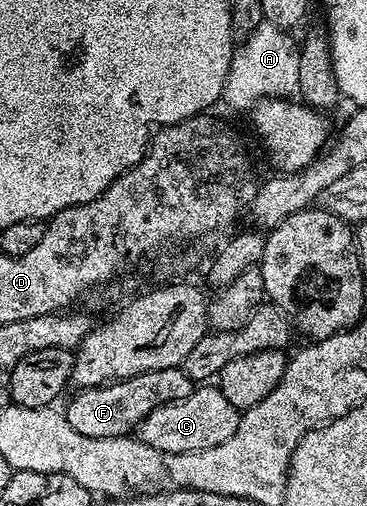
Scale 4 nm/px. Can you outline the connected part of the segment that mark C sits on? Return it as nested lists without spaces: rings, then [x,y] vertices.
[[[201,384],[193,389],[187,400],[155,408],[155,412],[148,414],[141,422],[139,437],[143,444],[151,444],[151,448],[160,454],[190,454],[223,444],[223,440],[235,432],[240,419],[241,414],[231,400],[223,396],[220,388],[213,384]]]

